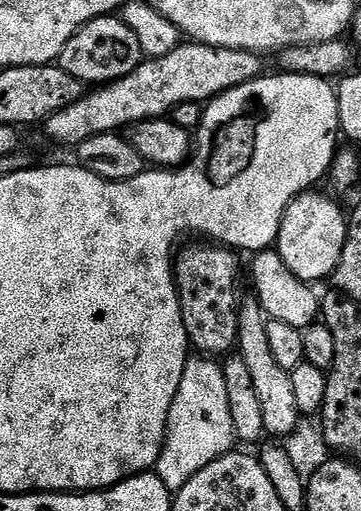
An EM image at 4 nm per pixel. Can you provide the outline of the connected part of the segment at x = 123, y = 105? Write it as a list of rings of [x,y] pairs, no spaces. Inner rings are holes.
[[[183,41],[168,56],[159,58],[146,58],[128,76],[116,79],[115,82],[107,82],[99,85],[91,92],[83,93],[80,100],[68,104],[68,108],[60,108],[60,112],[52,112],[44,123],[46,134],[54,142],[62,146],[77,148],[84,144],[84,140],[92,140],[92,136],[101,134],[113,134],[122,132],[126,126],[136,124],[137,121],[148,121],[149,118],[166,118],[178,105],[198,102],[205,104],[211,98],[220,96],[232,88],[236,88],[245,82],[251,82],[253,78],[261,78],[263,55],[254,54],[251,50],[237,50],[236,48],[220,48],[219,46],[205,46],[199,42]]]

